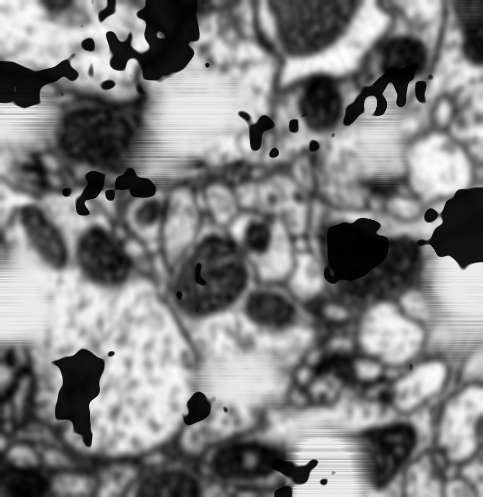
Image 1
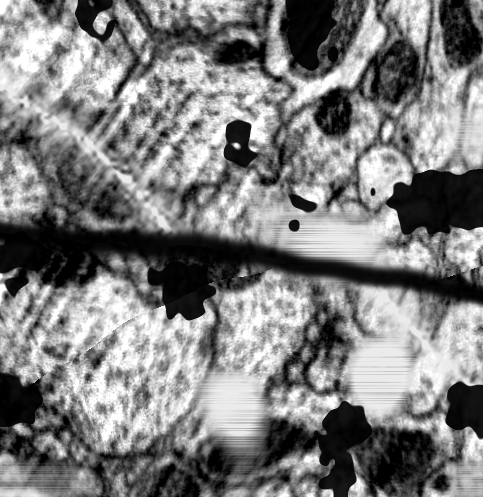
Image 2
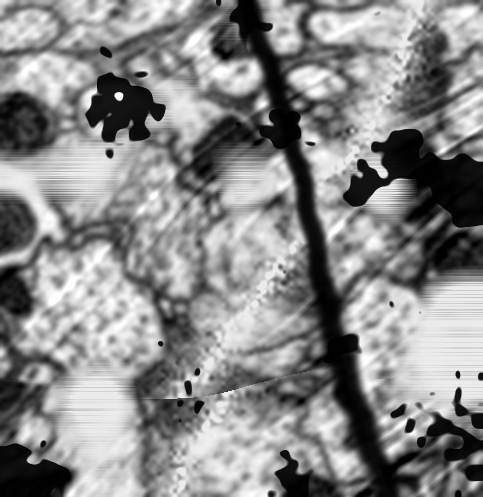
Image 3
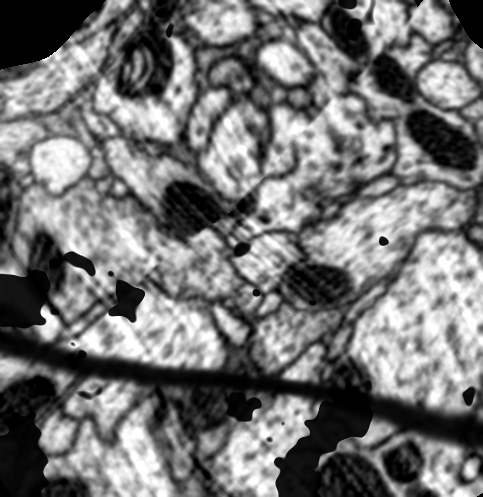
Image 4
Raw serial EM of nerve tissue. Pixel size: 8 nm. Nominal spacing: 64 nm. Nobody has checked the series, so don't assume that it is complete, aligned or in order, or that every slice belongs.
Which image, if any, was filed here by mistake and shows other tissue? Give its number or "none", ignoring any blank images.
none

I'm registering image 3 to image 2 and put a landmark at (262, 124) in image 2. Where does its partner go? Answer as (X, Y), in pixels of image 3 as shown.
(84, 249)

